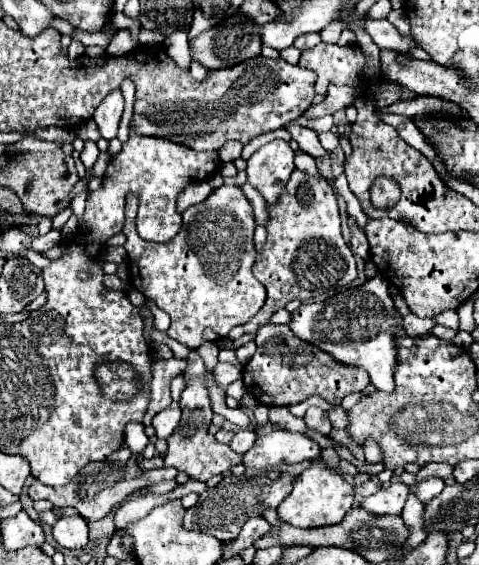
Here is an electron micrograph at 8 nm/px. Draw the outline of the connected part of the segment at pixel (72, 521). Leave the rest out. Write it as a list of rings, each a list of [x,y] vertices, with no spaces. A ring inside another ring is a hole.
[[[80,515],[60,517],[52,525],[52,535],[56,543],[64,549],[84,549],[88,545],[88,525]]]

